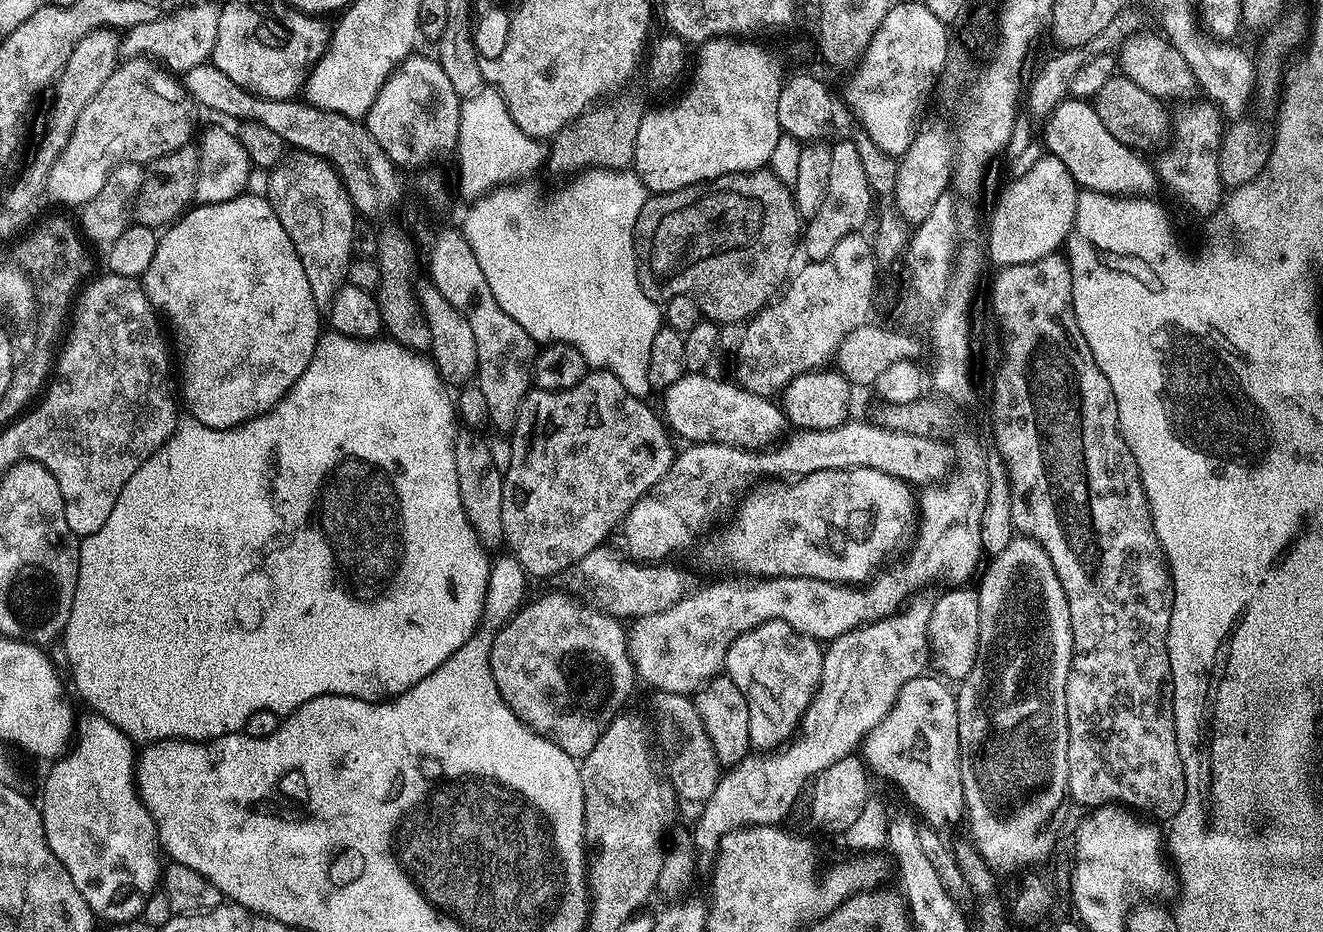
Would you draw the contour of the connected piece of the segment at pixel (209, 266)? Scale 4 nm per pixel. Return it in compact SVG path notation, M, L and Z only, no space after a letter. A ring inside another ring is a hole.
M243 194L238 197L234 197L232 201L218 202L217 204L199 204L189 207L188 211L180 217L179 220L167 225L163 229L162 235L160 236L160 241L158 242L158 250L154 250L154 259L150 261L150 267L147 268L142 277L142 283L144 285L144 293L146 298L152 303L153 308L156 309L157 313L166 321L168 319L168 324L172 327L171 339L174 341L176 339L176 344L178 347L184 351L184 365L179 365L178 368L178 388L182 393L182 404L188 407L187 415L193 420L202 422L206 426L211 428L237 428L239 424L245 424L248 420L253 420L255 416L261 416L266 414L274 407L277 402L288 393L290 389L294 386L294 382L298 382L298 378L302 378L302 374L306 370L306 366L310 366L310 362L314 358L316 353L316 347L320 341L322 335L322 327L320 328L320 320L322 324L322 308L321 305L317 304L314 294L310 290L310 278L306 278L306 270L302 270L302 258L298 258L298 250L294 250L294 242L290 242L290 234L286 234L286 230L282 230L282 224L278 222L278 214L274 214L272 209L272 203L266 199L263 195L260 196L250 196L251 194Z

